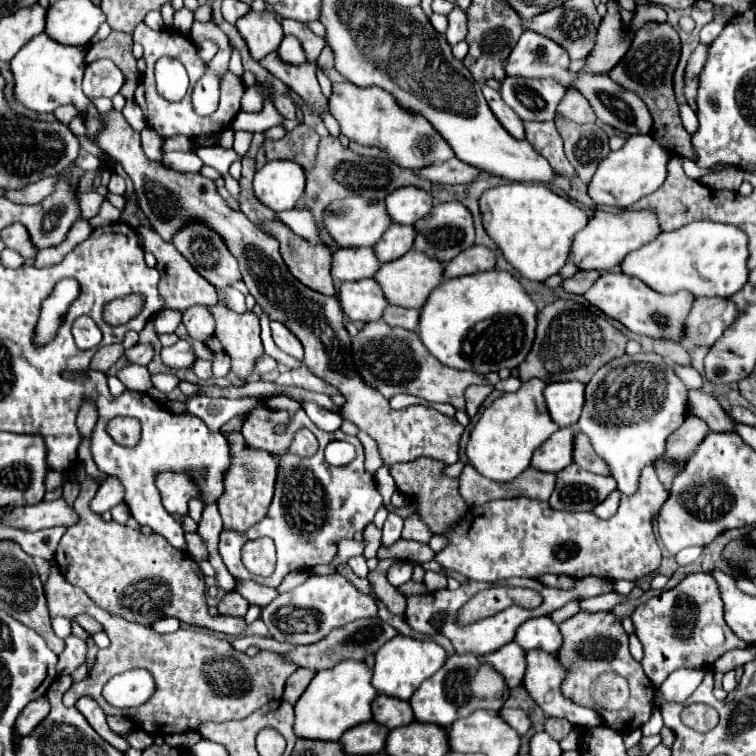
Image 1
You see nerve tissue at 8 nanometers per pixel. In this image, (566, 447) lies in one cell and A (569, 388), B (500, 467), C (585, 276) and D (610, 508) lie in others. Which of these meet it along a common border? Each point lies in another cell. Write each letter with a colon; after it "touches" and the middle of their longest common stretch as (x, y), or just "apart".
A: touches (567, 426)
B: touches (541, 445)
C: apart
D: apart

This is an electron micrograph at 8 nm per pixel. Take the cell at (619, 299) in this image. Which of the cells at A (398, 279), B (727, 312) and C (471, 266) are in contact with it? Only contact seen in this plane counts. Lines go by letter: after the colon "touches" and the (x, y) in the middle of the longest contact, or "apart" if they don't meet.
A: apart
B: touches (685, 320)
C: apart

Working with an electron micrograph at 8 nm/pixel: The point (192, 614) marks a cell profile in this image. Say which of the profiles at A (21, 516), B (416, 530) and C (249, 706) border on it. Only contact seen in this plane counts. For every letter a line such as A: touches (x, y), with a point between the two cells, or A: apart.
A: touches (79, 517)
B: apart
C: touches (94, 600)

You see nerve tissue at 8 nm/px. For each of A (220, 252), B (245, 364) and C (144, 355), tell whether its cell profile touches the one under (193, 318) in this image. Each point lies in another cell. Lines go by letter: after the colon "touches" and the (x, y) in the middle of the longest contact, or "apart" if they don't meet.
A: apart
B: touches (214, 319)
C: apart

